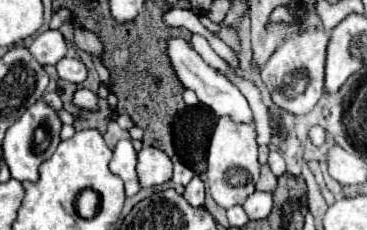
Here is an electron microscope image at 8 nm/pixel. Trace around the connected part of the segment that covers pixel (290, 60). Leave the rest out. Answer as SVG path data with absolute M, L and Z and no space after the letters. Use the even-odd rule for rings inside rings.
M324 28L308 30L304 34L292 34L262 66L262 82L266 84L272 102L292 116L308 114L320 96L324 94L324 58L330 32Z

